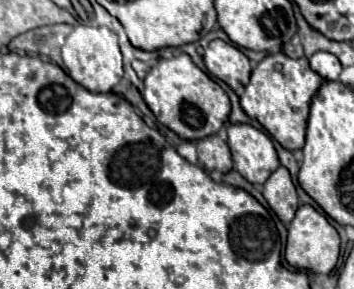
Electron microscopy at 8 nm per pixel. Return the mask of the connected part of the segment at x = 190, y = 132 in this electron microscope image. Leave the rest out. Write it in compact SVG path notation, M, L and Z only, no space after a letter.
M177 53L171 59L159 59L143 79L143 99L159 123L173 129L179 137L197 141L213 135L227 121L231 105L227 93L207 73L203 73L187 53Z

